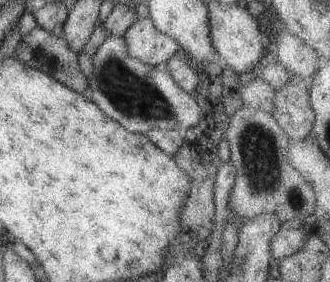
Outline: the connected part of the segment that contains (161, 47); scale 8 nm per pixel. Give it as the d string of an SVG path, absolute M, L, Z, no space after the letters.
M138 18L122 35L127 53L152 68L162 65L179 49L167 34L157 31L150 18Z

